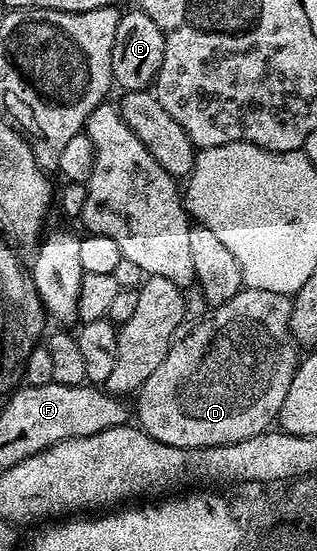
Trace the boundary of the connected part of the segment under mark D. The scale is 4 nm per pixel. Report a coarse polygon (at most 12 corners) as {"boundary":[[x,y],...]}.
{"boundary":[[245,287],[174,342],[137,393],[185,451],[278,422],[293,301]]}

